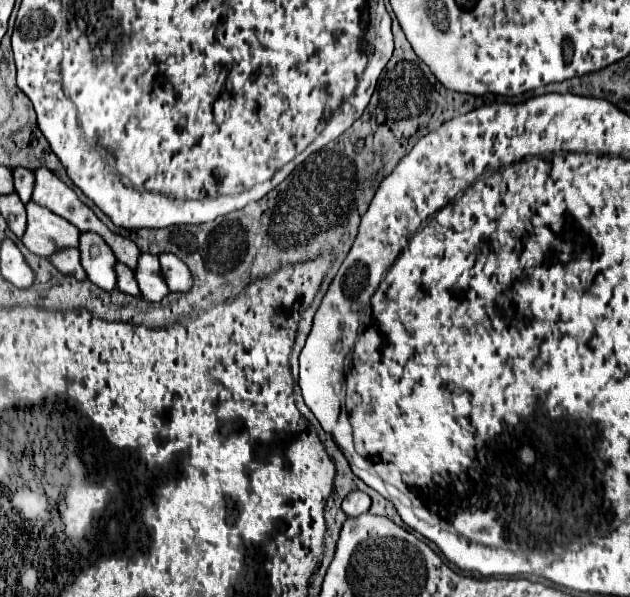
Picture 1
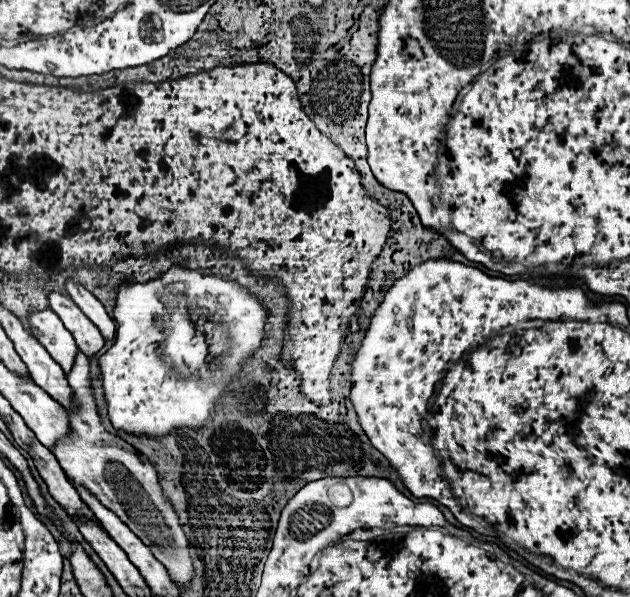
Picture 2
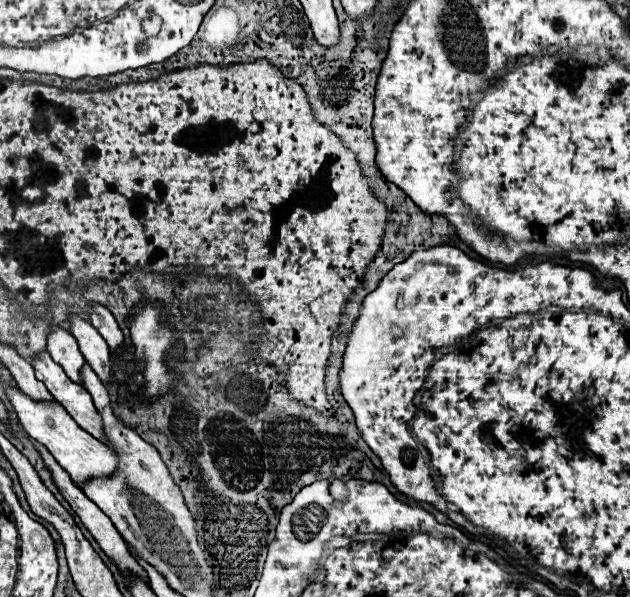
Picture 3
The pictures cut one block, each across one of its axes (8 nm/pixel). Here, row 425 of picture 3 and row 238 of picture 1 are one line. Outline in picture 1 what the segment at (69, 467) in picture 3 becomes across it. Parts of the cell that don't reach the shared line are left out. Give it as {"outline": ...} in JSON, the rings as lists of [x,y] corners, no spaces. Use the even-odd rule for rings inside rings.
{"outline":[[[30,200],[26,204],[28,214],[28,226],[22,236],[22,244],[38,254],[38,256],[50,256],[56,252],[56,248],[64,246],[78,246],[78,234],[80,230],[72,226],[68,220],[56,216],[48,208],[36,204]]]}

